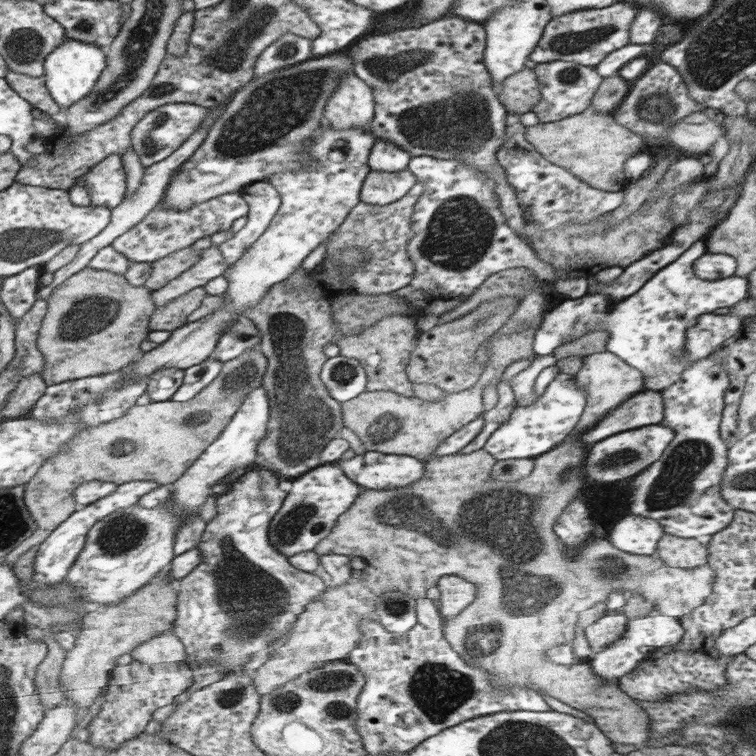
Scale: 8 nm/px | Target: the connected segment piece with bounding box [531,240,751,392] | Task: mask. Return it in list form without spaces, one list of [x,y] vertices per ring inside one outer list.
[[[699,240],[689,246],[681,258],[673,260],[665,268],[661,268],[655,276],[651,276],[635,294],[621,304],[607,306],[607,296],[591,294],[575,300],[559,300],[557,306],[545,312],[541,326],[533,332],[533,352],[535,356],[549,356],[557,352],[557,346],[571,336],[583,336],[591,330],[605,330],[609,334],[607,352],[619,356],[631,368],[643,374],[643,390],[647,392],[663,392],[669,390],[675,382],[679,382],[697,360],[689,360],[687,354],[687,334],[693,326],[697,326],[699,316],[713,314],[719,308],[735,306],[739,300],[749,296],[751,282],[747,278],[721,278],[721,280],[701,280],[697,274],[693,276],[693,260],[701,260],[707,252],[705,240]]]

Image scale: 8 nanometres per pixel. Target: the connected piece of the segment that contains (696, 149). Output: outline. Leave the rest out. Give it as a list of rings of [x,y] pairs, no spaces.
[[[703,112],[687,116],[669,132],[675,148],[689,154],[707,154],[721,136],[725,136],[725,128]]]

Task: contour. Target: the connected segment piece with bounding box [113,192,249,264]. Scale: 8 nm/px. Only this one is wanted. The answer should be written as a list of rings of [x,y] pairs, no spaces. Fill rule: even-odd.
[[[239,192],[223,194],[219,198],[211,198],[209,202],[199,202],[197,206],[191,206],[185,210],[179,210],[177,206],[171,206],[165,200],[161,200],[139,224],[129,228],[125,236],[117,238],[113,242],[113,248],[121,252],[133,264],[141,264],[141,262],[153,264],[179,250],[185,250],[187,246],[193,246],[195,240],[199,240],[201,236],[213,236],[219,230],[229,230],[233,220],[247,214],[249,214],[249,204]]]

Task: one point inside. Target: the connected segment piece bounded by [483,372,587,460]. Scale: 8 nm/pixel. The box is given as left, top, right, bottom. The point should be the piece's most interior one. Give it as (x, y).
(529, 432)

